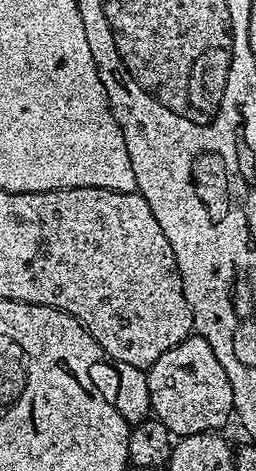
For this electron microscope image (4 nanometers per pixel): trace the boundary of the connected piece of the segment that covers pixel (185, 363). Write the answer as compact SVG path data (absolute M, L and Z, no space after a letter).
M192 336L181 344L169 348L147 370L147 383L151 397L151 414L158 418L173 436L184 438L194 434L222 431L227 421L232 421L235 405L233 388L221 360L204 338Z

